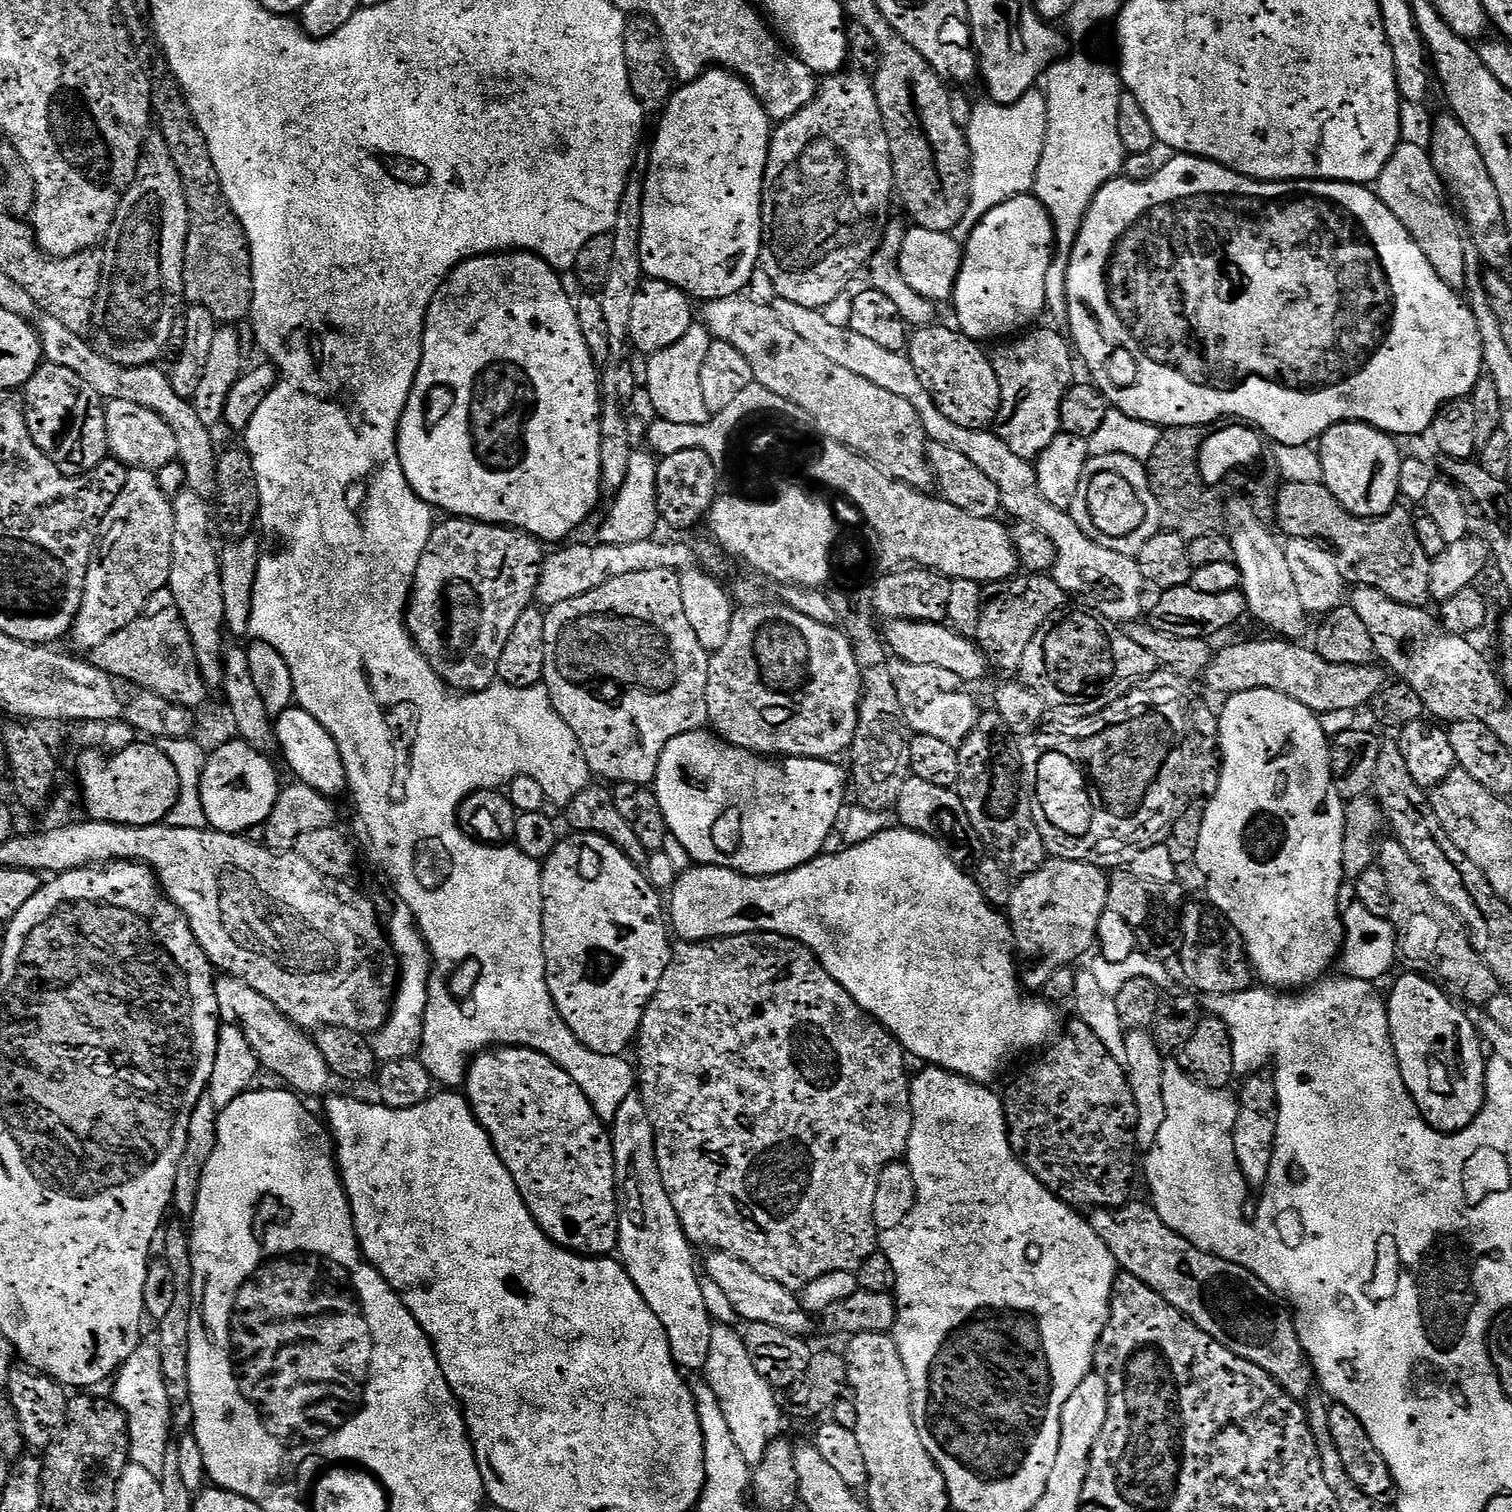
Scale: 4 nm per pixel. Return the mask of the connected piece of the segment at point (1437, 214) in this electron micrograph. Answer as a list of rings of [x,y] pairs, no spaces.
[[[1403,142],[1397,144],[1386,164],[1382,166],[1382,174],[1378,174],[1374,181],[1374,191],[1376,197],[1386,206],[1386,210],[1390,210],[1390,214],[1394,214],[1394,218],[1398,218],[1402,226],[1406,226],[1410,238],[1418,242],[1418,250],[1426,254],[1426,262],[1434,266],[1434,274],[1438,274],[1438,278],[1442,278],[1446,286],[1463,289],[1466,278],[1466,236],[1450,203],[1444,182],[1432,165],[1429,149]]]

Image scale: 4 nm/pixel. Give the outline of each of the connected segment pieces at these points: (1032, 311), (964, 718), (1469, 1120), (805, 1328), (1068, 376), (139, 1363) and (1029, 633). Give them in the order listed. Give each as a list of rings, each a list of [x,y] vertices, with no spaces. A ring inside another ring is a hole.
[[[1035,195],[1015,196],[1002,202],[1002,206],[994,206],[994,210],[990,210],[976,223],[968,236],[968,243],[962,248],[960,273],[950,301],[951,307],[956,307],[955,323],[959,331],[977,342],[1000,342],[1031,329],[1037,323],[1035,320],[1043,314],[1044,308],[1049,307],[1046,282],[1053,271],[1052,252],[1054,253],[1054,229]]]
[[[895,658],[889,659],[888,666],[902,706],[904,722],[913,733],[930,738],[960,738],[971,732],[978,719],[976,700],[971,696],[969,685],[962,678],[955,677],[948,670],[934,666],[914,666]]]
[[[1415,974],[1416,976],[1404,976],[1392,988],[1392,993],[1387,993],[1386,1007],[1388,1009],[1388,1035],[1392,1037],[1392,1051],[1396,1053],[1396,1065],[1400,1068],[1400,1077],[1412,1101],[1416,1103],[1416,1109],[1420,1112],[1423,1120],[1436,1129],[1437,1132],[1453,1133],[1458,1132],[1462,1128],[1468,1127],[1474,1122],[1476,1115],[1480,1113],[1480,1107],[1484,1105],[1484,1069],[1486,1067],[1486,1056],[1482,1051],[1482,1041],[1477,1036],[1474,1026],[1469,1022],[1467,1015],[1463,1011],[1459,1012],[1438,989],[1427,975]]]
[[[715,1250],[707,1253],[708,1261],[703,1261],[702,1268],[707,1279],[714,1281],[726,1294],[726,1298],[734,1305],[734,1310],[740,1315],[741,1321],[748,1324],[765,1324],[778,1326],[778,1330],[786,1330],[801,1338],[807,1337],[812,1328],[813,1317],[801,1304],[799,1295],[793,1289],[782,1286],[770,1278],[762,1278],[746,1262],[734,1258],[725,1252]]]
[[[1039,328],[1025,331],[993,347],[996,349],[990,352],[992,369],[1000,387],[1000,409],[994,421],[996,437],[1007,446],[1010,454],[1016,454],[1018,458],[1029,462],[1035,461],[1061,435],[1060,403],[1065,391],[1074,383],[1072,356],[1068,353],[1067,342],[1052,328]]]
[[[149,1334],[145,1335],[141,1339],[140,1344],[134,1350],[134,1354],[130,1354],[130,1358],[126,1358],[126,1362],[121,1364],[118,1371],[115,1373],[116,1385],[113,1388],[113,1394],[111,1399],[116,1403],[116,1405],[124,1411],[124,1417],[128,1423],[128,1458],[131,1463],[142,1466],[142,1470],[150,1470],[150,1474],[154,1474],[160,1477],[162,1474],[162,1466],[166,1466],[166,1450],[170,1445],[170,1439],[168,1439],[171,1434],[174,1434],[174,1429],[172,1427],[172,1411],[170,1410],[170,1398],[166,1398],[166,1378],[162,1378],[162,1350],[158,1350],[158,1342],[156,1341],[155,1335]]]
[[[1017,574],[1011,580],[997,583],[991,592],[992,597],[983,601],[974,639],[995,671],[997,668],[1000,672],[1016,674],[1022,666],[1022,654],[1026,654],[1026,646],[1030,646],[1030,638],[1038,634],[1038,626],[1042,626],[1050,614],[1065,607],[1066,594],[1048,574]]]

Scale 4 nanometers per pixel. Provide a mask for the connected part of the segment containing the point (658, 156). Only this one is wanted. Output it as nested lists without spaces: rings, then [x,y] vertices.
[[[712,66],[701,72],[696,80],[681,83],[669,95],[658,119],[660,119],[660,125],[657,126],[656,137],[652,140],[652,157],[648,160],[648,177],[643,177],[642,180],[644,205],[642,206],[640,261],[644,275],[650,280],[661,280],[667,284],[673,284],[676,288],[681,288],[684,292],[691,294],[697,301],[700,299],[700,302],[725,300],[727,296],[743,293],[748,287],[750,278],[758,271],[760,263],[764,171],[766,170],[768,141],[770,139],[769,118],[760,107],[760,102],[753,94],[751,86],[745,80],[741,80],[734,72],[729,72],[719,66]]]

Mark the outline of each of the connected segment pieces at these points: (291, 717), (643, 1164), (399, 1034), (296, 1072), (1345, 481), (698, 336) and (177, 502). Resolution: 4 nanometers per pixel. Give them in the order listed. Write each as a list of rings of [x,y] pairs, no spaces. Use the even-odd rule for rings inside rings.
[[[293,706],[287,708],[282,715],[275,717],[276,742],[278,752],[284,755],[288,768],[293,772],[299,783],[310,786],[314,790],[329,798],[347,789],[346,766],[342,766],[342,754],[334,742],[332,735],[305,708]]]
[[[639,1094],[630,1095],[626,1102],[622,1102],[618,1114],[614,1114],[610,1121],[610,1135],[616,1171],[616,1210],[620,1214],[618,1259],[630,1274],[634,1286],[638,1286],[638,1294],[646,1298],[646,1306],[650,1306],[650,1310],[654,1310],[654,1315],[658,1317],[658,1322],[662,1322],[662,1330],[666,1330],[670,1354],[676,1367],[685,1373],[703,1373],[706,1358],[710,1358],[710,1334],[714,1321],[706,1310],[706,1301],[702,1299],[701,1277],[696,1276],[698,1260],[696,1264],[695,1258],[692,1257],[694,1245],[682,1230],[678,1214],[674,1210],[674,1202],[670,1202],[670,1194],[666,1194],[666,1186],[662,1186],[662,1174],[658,1170],[656,1157],[654,1126],[646,1114],[646,1106]]]
[[[400,901],[394,906],[388,924],[386,920],[386,935],[392,952],[398,959],[397,988],[387,1022],[369,1039],[372,1053],[377,1061],[383,1063],[413,1057],[423,1044],[426,1002],[429,1001],[429,974],[432,966],[432,953],[416,924],[413,911]]]
[[[227,974],[217,975],[215,982],[219,1019],[225,1025],[235,1025],[240,1028],[246,1042],[252,1047],[254,1055],[259,1060],[259,1067],[264,1072],[273,1072],[278,1079],[285,1080],[280,1082],[301,1097],[320,1095],[323,1097],[329,1091],[327,1088],[334,1083],[334,1077],[326,1066],[322,1054],[318,1054],[313,1037],[305,1029],[292,1024],[280,1013],[278,1006],[270,1002],[270,998],[262,998],[262,994],[246,986],[246,982]]]
[[[1335,424],[1326,430],[1318,441],[1318,453],[1322,464],[1322,481],[1335,500],[1352,516],[1373,520],[1384,516],[1391,508],[1397,507],[1399,490],[1399,468],[1402,453],[1396,449],[1397,441],[1386,432],[1379,432],[1369,424]]]
[[[693,322],[690,330],[686,330],[686,338],[647,357],[646,391],[659,419],[682,422],[686,426],[708,423],[710,414],[706,410],[706,401],[702,398],[702,362],[706,362],[706,353],[710,351],[712,341],[712,336],[703,323]]]
[[[184,489],[179,495],[173,497],[174,510],[174,537],[173,553],[171,558],[171,574],[168,579],[167,591],[174,594],[174,602],[178,602],[178,610],[182,614],[182,622],[190,634],[190,642],[194,642],[194,656],[198,658],[198,670],[204,676],[204,683],[209,689],[219,689],[224,682],[224,611],[228,604],[224,601],[224,586],[220,572],[220,559],[218,548],[215,548],[210,538],[210,516],[206,506],[205,497]]]

